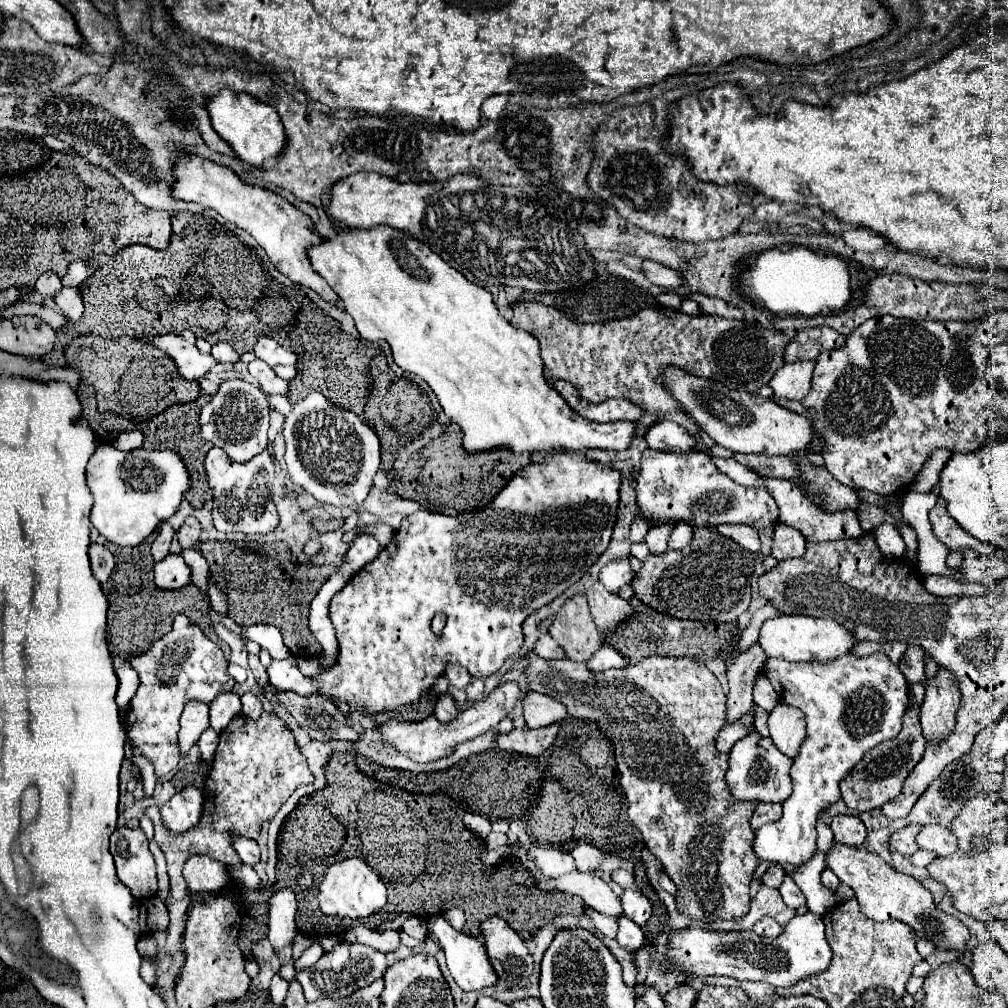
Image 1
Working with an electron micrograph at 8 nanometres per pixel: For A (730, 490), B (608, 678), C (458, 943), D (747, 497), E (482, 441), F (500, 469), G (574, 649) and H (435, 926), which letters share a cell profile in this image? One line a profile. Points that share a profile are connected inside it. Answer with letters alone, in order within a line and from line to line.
A D
B
C H
E
F
G

